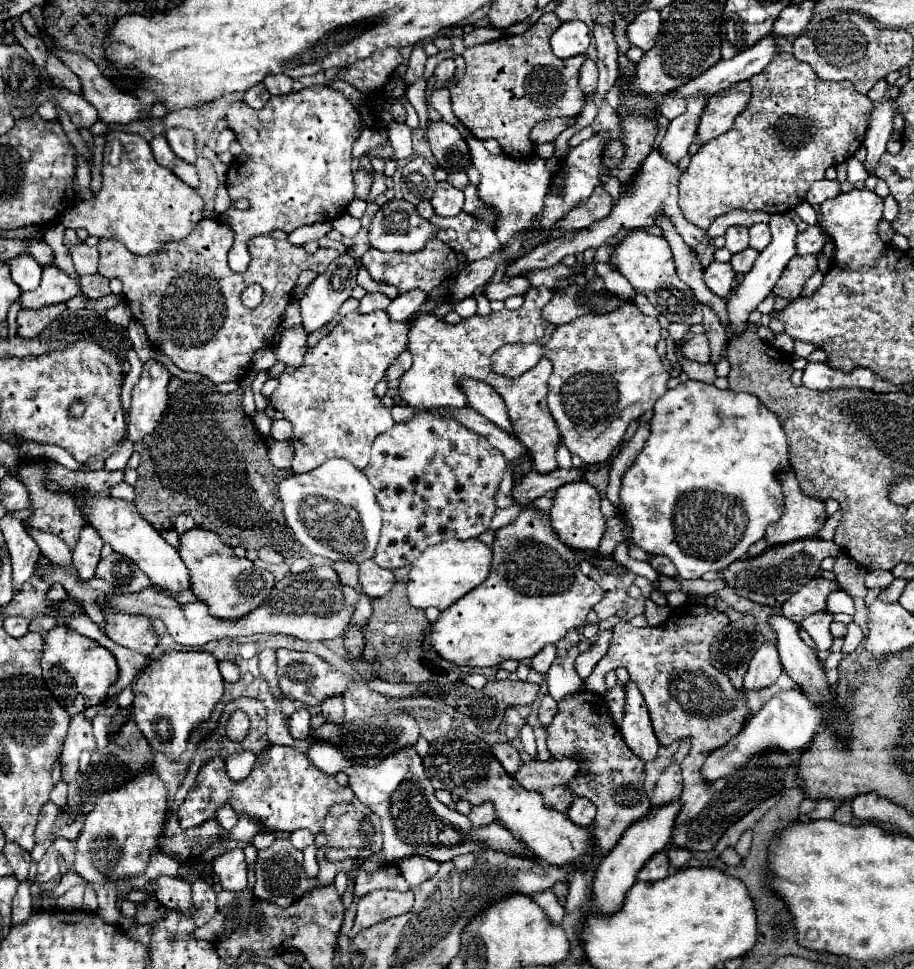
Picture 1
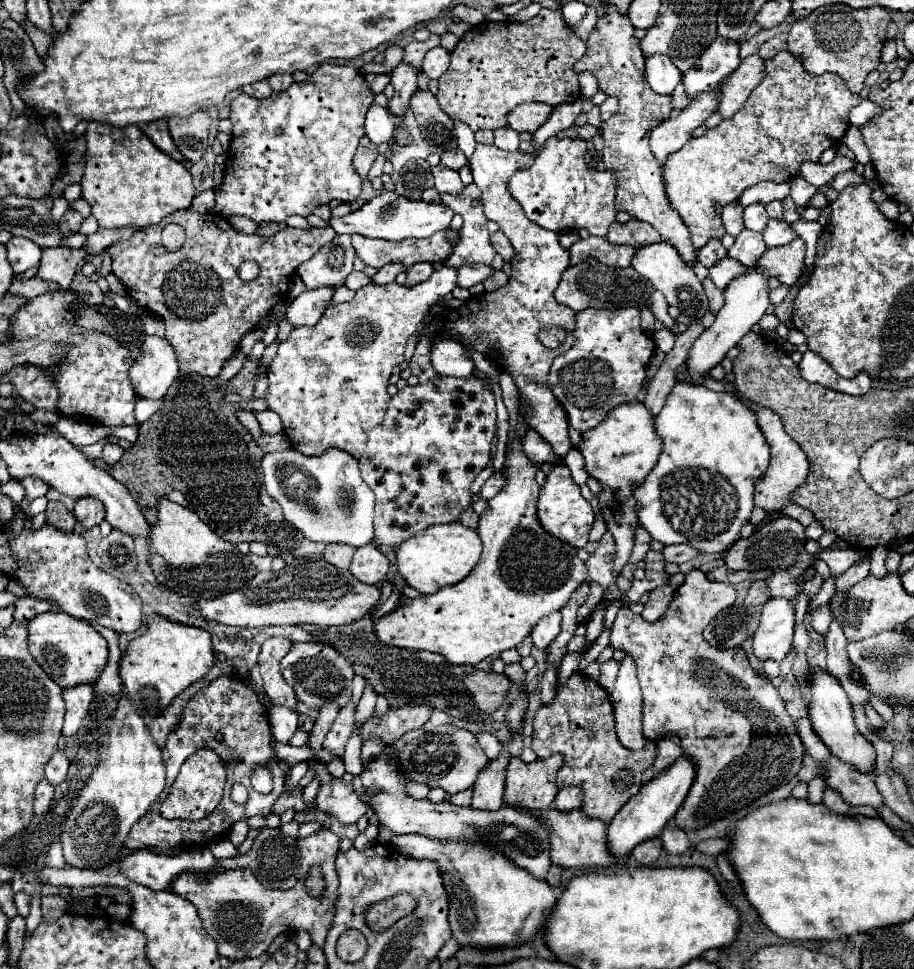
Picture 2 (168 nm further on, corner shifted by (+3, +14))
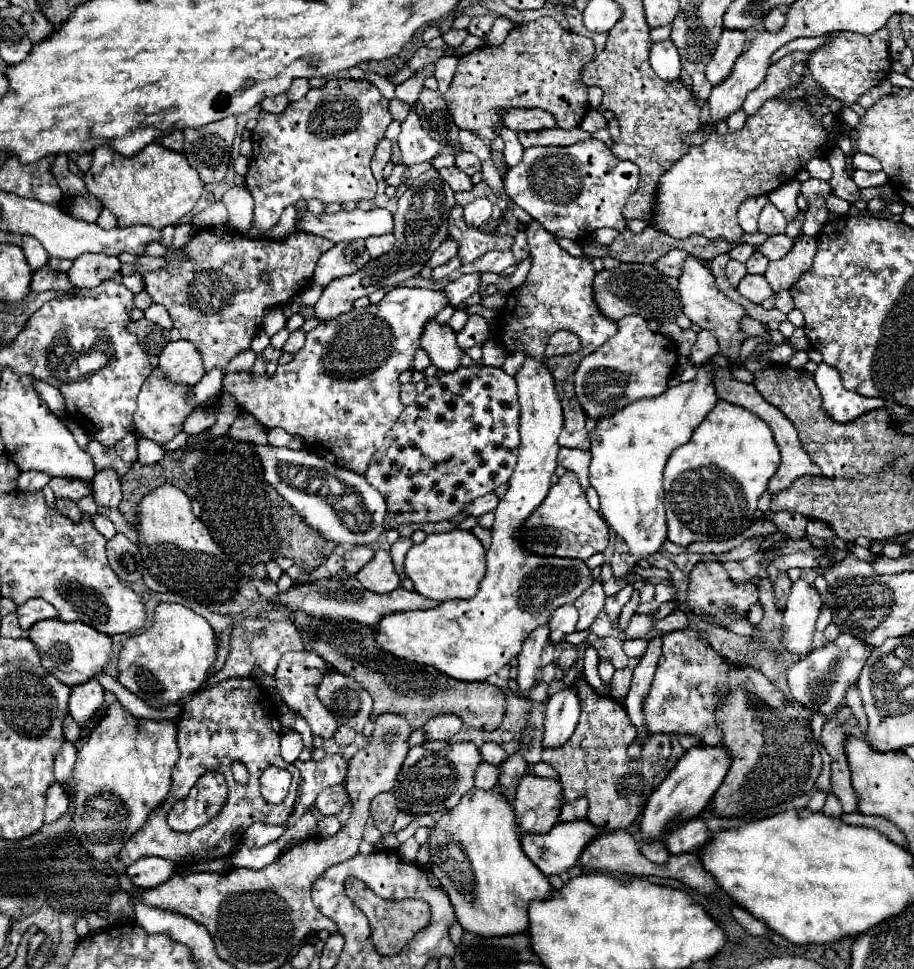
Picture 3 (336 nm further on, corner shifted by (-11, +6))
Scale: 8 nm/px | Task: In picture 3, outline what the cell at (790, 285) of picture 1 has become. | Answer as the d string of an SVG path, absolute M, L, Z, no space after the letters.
M797 235L793 241L793 249L777 261L769 261L769 267L765 271L765 277L775 293L789 289L799 279L799 275L803 275L805 269L809 269L813 263L817 251L815 237Z

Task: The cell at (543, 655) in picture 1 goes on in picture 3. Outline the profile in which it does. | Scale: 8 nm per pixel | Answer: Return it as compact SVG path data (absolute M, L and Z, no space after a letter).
M561 605L559 609L555 609L549 625L551 625L551 639L559 641L565 635L575 631L575 623L577 623L577 609L575 605Z

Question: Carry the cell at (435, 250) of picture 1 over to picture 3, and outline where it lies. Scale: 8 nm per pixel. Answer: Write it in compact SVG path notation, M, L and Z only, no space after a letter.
M391 233L381 235L381 237L367 237L367 239L365 239L367 251L369 251L369 255L371 255L373 259L377 259L377 257L381 257L383 253L391 251L391 249L393 249L393 241L395 241L395 237L393 237Z

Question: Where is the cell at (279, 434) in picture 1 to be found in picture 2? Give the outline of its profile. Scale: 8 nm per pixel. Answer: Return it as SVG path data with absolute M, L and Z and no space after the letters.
M271 409L267 411L261 411L261 413L255 413L263 433L269 433L269 435L275 435L275 433L281 433L283 431L283 423L281 423L281 417L277 413L273 413Z

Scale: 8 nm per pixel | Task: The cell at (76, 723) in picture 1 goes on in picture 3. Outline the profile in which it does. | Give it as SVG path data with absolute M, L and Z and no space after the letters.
M89 679L71 689L69 713L79 725L85 725L101 705L103 705L103 687L99 685L97 679Z

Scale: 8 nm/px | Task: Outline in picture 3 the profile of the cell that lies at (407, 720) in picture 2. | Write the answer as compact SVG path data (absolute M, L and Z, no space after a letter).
M437 715L435 719L431 719L429 723L425 723L425 731L429 739L443 739L449 741L455 733L459 733L459 729L463 727L463 721L455 715Z

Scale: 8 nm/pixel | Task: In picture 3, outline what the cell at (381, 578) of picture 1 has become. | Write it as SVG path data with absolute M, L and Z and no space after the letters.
M375 551L375 557L355 573L355 579L367 589L375 593L391 593L399 587L399 575L393 567L389 551Z

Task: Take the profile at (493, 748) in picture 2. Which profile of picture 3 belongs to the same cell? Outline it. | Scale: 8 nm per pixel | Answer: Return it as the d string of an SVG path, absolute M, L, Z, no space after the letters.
M483 743L483 747L481 747L479 751L481 751L483 759L485 759L487 763L493 763L493 765L501 765L501 763L507 759L507 753L505 753L503 747L497 745L497 743Z

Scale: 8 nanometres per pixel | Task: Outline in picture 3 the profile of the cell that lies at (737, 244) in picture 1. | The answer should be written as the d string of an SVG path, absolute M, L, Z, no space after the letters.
M759 195L759 197L747 197L741 205L739 205L739 223L743 227L745 233L755 233L757 231L757 219L761 209L769 203L767 195Z

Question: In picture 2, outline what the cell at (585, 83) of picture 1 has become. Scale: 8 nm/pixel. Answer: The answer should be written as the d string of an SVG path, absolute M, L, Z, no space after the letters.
M581 71L579 73L579 85L581 85L581 95L583 97L593 97L599 89L597 77L591 71Z

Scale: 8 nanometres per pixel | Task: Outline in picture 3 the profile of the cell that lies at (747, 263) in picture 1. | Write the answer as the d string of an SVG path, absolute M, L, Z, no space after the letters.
M755 251L755 253L749 257L749 261L745 263L745 265L747 265L747 273L765 273L767 263L769 263L769 259L767 259L765 255L761 255L759 251Z

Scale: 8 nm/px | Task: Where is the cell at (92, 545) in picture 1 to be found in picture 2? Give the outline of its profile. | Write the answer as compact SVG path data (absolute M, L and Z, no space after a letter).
M83 497L81 501L77 501L73 515L83 525L83 531L89 531L91 527L101 525L101 521L105 519L105 511L101 509L101 503L93 501L93 497Z

